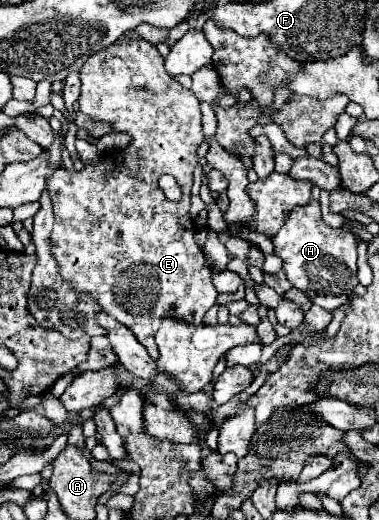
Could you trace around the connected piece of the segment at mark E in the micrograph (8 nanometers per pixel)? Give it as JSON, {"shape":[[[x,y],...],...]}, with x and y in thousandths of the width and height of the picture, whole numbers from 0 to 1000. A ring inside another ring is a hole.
{"shape":[[[325,73],[325,77],[298,81],[293,88],[282,88],[282,96],[261,96],[261,104],[245,104],[219,123],[219,131],[208,135],[208,142],[214,142],[214,185],[208,185],[214,215],[230,219],[245,235],[282,235],[282,238],[293,238],[298,242],[298,254],[340,258],[346,262],[346,273],[325,288],[298,294],[298,302],[290,306],[282,306],[280,298],[277,302],[269,300],[264,308],[251,308],[251,312],[230,312],[219,327],[177,327],[177,323],[150,323],[145,327],[145,335],[129,346],[129,373],[135,373],[135,388],[140,388],[140,408],[145,408],[145,435],[140,435],[135,462],[129,462],[135,465],[135,488],[150,500],[156,523],[172,535],[172,542],[193,558],[208,558],[214,565],[230,565],[230,569],[251,573],[251,581],[261,581],[261,588],[288,608],[298,608],[303,615],[314,615],[319,623],[330,623],[361,646],[361,654],[388,669],[393,685],[404,692],[414,692],[420,688],[420,677],[414,677],[414,665],[409,665],[404,646],[420,635],[430,612],[462,612],[462,615],[488,615],[488,619],[504,615],[504,623],[530,623],[541,600],[573,581],[573,569],[578,569],[573,558],[567,558],[567,550],[562,550],[562,542],[557,542],[557,519],[541,512],[536,485],[530,485],[530,477],[515,465],[515,435],[509,435],[509,423],[499,415],[499,365],[504,365],[504,354],[509,354],[509,323],[525,315],[520,285],[536,273],[525,192],[515,188],[515,181],[504,181],[504,173],[483,169],[472,158],[462,158],[435,138],[435,131],[430,131],[430,108],[420,104],[420,96],[398,81],[367,77],[367,73]],[[425,335],[451,335],[472,350],[472,358],[483,365],[483,381],[472,388],[441,385],[435,373],[425,369],[425,362],[414,354],[414,342]]]}

